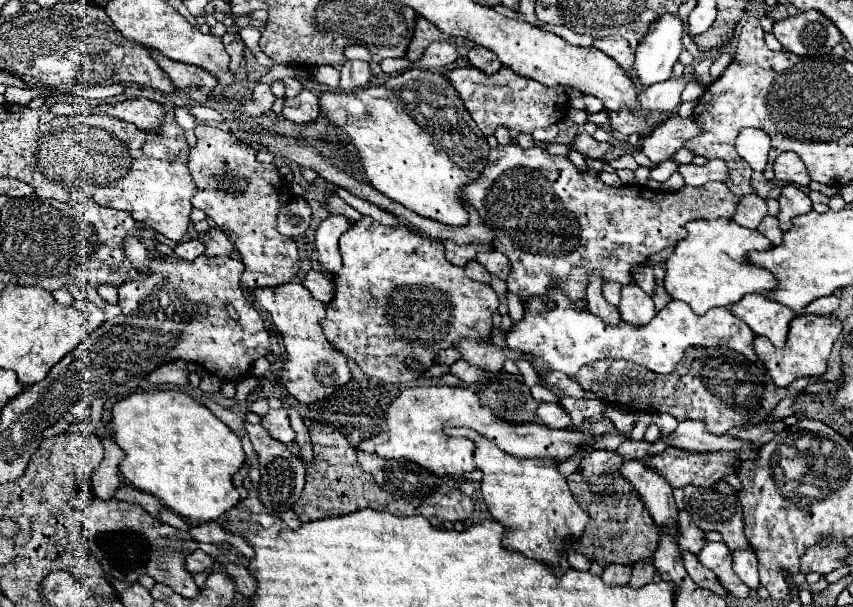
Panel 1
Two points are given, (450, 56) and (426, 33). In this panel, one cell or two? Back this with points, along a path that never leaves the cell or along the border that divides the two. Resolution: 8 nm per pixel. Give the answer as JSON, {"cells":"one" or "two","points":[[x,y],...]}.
{"cells":"two","points":[[414,63],[424,56],[424,51],[431,44],[437,42],[449,43],[456,46],[461,52]]}

